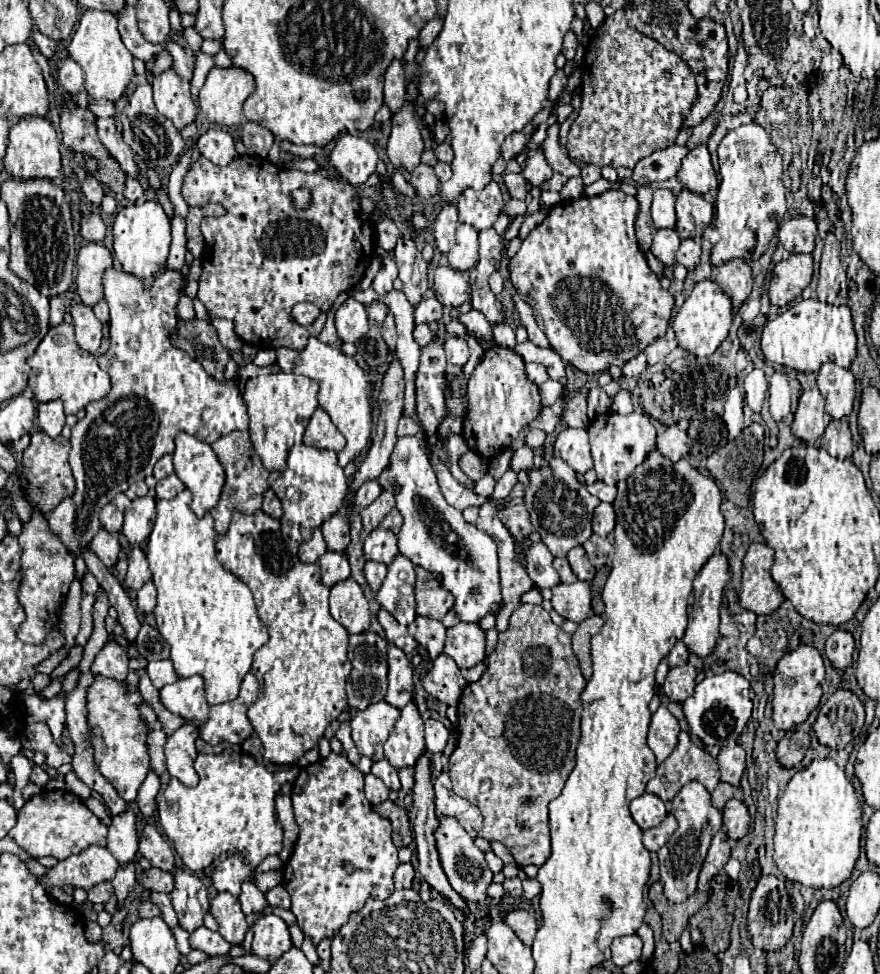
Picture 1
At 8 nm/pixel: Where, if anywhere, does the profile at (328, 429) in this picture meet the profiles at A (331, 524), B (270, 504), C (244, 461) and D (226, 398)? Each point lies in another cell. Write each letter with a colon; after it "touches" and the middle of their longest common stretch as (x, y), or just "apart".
A: apart
B: apart
C: apart
D: apart

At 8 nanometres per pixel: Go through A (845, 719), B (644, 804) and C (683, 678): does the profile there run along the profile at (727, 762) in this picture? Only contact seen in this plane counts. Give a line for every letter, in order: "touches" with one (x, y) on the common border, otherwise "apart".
A: apart
B: apart
C: apart

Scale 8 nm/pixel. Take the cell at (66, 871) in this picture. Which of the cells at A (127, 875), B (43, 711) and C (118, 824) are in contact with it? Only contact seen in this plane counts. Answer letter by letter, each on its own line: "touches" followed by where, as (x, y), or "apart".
A: touches (116, 872)
B: apart
C: touches (113, 855)

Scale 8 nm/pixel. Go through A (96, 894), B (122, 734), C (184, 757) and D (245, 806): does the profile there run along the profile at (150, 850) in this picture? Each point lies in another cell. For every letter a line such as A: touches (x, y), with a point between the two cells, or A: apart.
A: apart
B: apart
C: apart
D: touches (167, 840)

